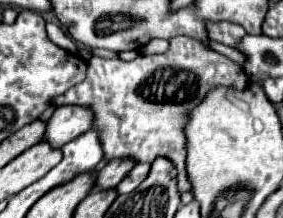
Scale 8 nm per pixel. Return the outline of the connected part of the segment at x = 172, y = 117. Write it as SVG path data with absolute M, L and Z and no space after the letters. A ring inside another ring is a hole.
M174 37L170 39L170 49L162 55L138 55L134 61L122 59L104 59L92 57L88 63L88 75L78 87L66 91L54 99L56 105L90 105L94 109L94 127L100 131L102 145L106 151L106 159L116 157L134 157L138 161L154 161L156 157L164 155L178 169L178 191L186 193L192 191L192 183L186 173L186 123L190 121L190 113L194 107L202 103L202 99L214 91L216 87L234 87L238 91L246 91L250 85L248 75L240 65L230 61L228 57L202 47L196 39L188 37Z

